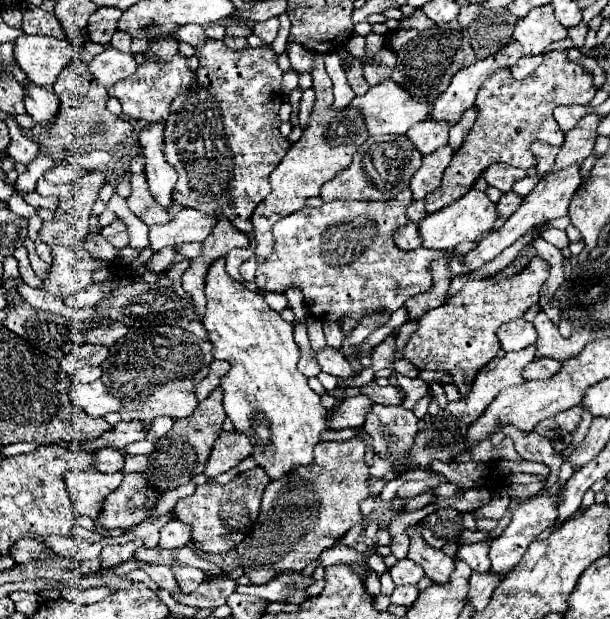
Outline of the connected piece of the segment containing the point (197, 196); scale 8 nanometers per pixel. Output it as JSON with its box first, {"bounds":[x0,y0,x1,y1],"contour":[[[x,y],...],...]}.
{"bounds":[166,24,290,242],"contour":[[[186,24],[184,28],[178,28],[176,36],[180,42],[186,42],[196,50],[200,66],[196,70],[194,84],[188,88],[188,94],[178,94],[176,100],[172,100],[170,116],[166,120],[166,160],[178,172],[178,182],[172,190],[172,200],[182,208],[194,208],[200,212],[228,212],[232,224],[240,232],[244,232],[252,242],[254,236],[250,216],[254,208],[270,194],[268,176],[290,148],[290,142],[282,138],[278,130],[278,110],[282,104],[280,82],[284,72],[278,68],[276,54],[272,48],[246,46],[244,50],[234,52],[226,48],[224,42],[206,38],[204,28],[196,24]]]}

